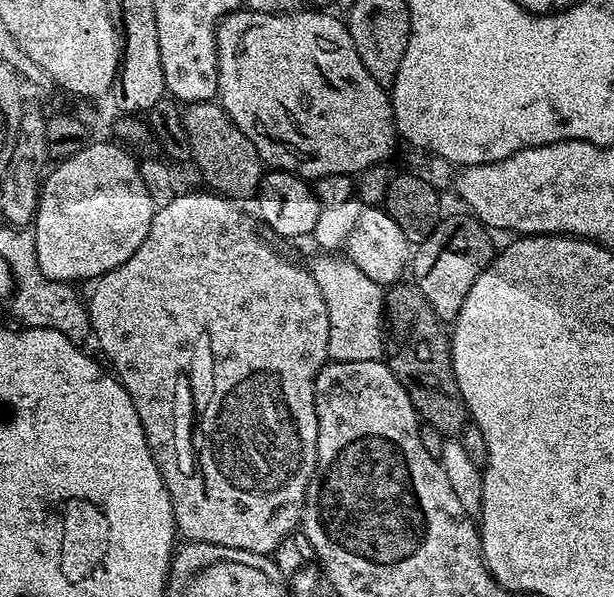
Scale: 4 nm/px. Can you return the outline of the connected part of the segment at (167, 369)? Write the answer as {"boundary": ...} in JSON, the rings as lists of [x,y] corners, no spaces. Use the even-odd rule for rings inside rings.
{"boundary":[[[202,190],[203,192],[187,192],[177,194],[173,198],[173,202],[164,208],[156,208],[155,216],[151,220],[149,226],[149,234],[145,234],[145,242],[141,242],[141,246],[137,246],[137,250],[125,262],[121,262],[121,266],[117,266],[113,270],[109,270],[104,276],[100,276],[94,281],[91,292],[91,304],[89,303],[89,311],[91,314],[91,331],[93,340],[99,343],[101,351],[107,355],[106,363],[108,365],[115,364],[113,367],[114,375],[119,383],[125,386],[125,390],[129,394],[129,398],[133,398],[133,406],[137,410],[137,418],[141,418],[141,426],[145,438],[149,442],[149,450],[151,457],[157,462],[157,466],[163,475],[165,486],[171,495],[173,502],[173,514],[175,515],[175,526],[178,535],[184,541],[205,542],[206,544],[216,544],[217,546],[229,546],[237,550],[249,550],[253,554],[261,554],[262,556],[274,553],[275,547],[283,541],[288,534],[296,531],[300,527],[303,519],[303,503],[305,502],[305,494],[309,482],[315,473],[315,463],[317,462],[317,410],[315,409],[315,379],[317,374],[323,369],[324,364],[328,363],[329,357],[329,313],[326,310],[325,299],[321,296],[321,290],[318,289],[318,283],[314,281],[313,276],[306,267],[298,268],[291,260],[286,260],[279,252],[274,252],[261,237],[255,233],[255,228],[251,225],[251,220],[242,212],[240,205],[234,200],[230,200],[228,196],[220,196],[217,192],[210,190]]]}

